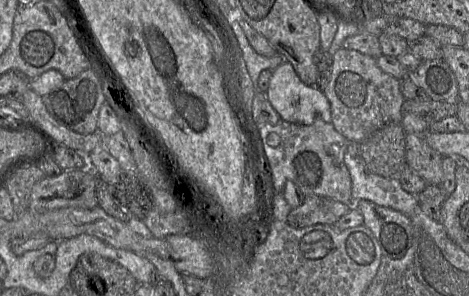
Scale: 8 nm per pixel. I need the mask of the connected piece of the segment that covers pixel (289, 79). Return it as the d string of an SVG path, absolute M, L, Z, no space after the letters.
M288 61L273 70L266 96L283 121L302 125L311 125L315 121L332 122L330 102L324 91L305 84Z

